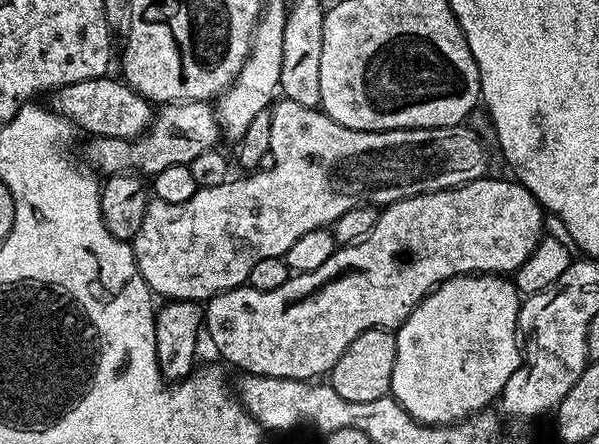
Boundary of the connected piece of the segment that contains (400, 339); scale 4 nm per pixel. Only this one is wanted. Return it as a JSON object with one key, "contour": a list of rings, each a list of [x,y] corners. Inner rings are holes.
{"contour":[[[501,274],[453,276],[437,285],[396,329],[397,353],[391,395],[407,414],[421,424],[455,424],[488,409],[507,386],[507,378],[521,365],[517,315],[522,297],[512,279]]]}

